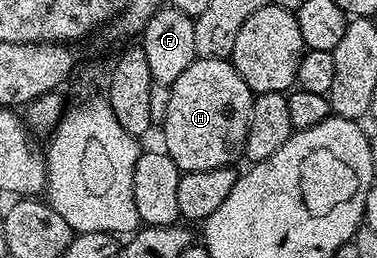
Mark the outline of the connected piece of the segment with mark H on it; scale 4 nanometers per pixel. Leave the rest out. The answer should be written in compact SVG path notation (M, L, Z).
M197 58L174 80L170 87L170 104L164 113L162 129L164 129L163 153L174 160L176 167L183 173L210 172L214 168L232 166L235 158L240 158L244 153L247 132L251 126L250 112L252 111L252 90L238 76L231 61L226 58Z

